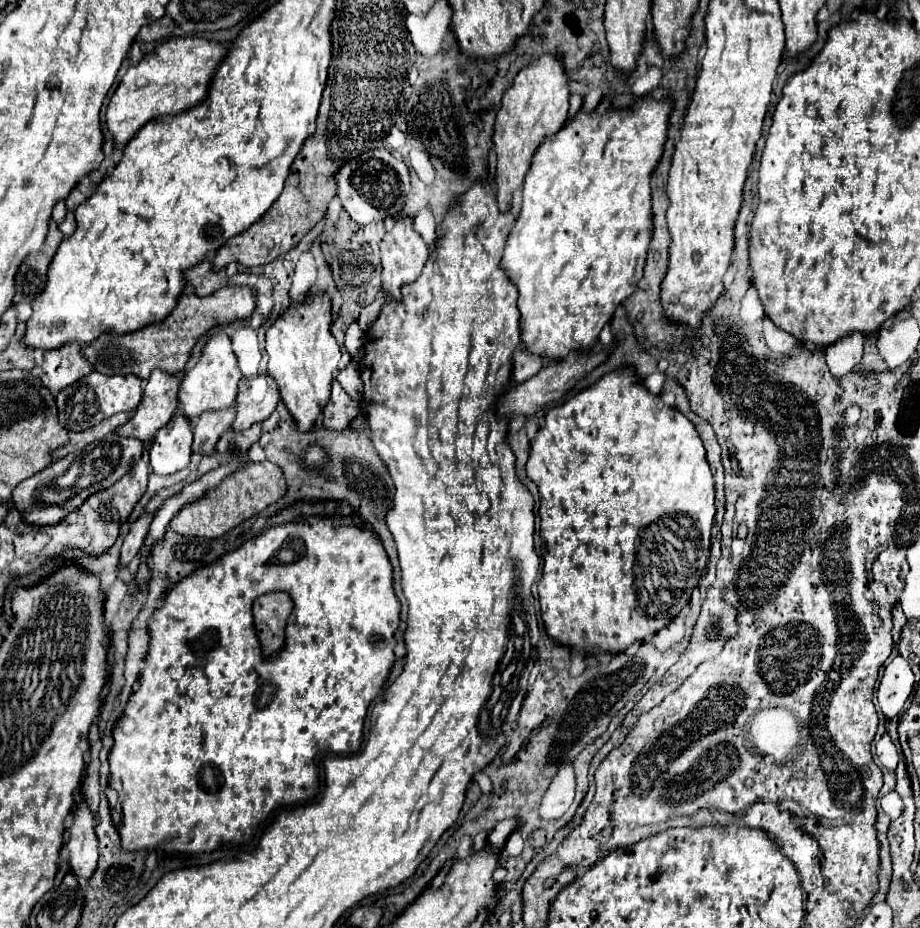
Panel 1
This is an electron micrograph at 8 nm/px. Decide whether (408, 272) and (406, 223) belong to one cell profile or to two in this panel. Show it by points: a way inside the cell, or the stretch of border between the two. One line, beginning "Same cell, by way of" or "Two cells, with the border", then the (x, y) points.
Same cell, by way of (407, 248)

